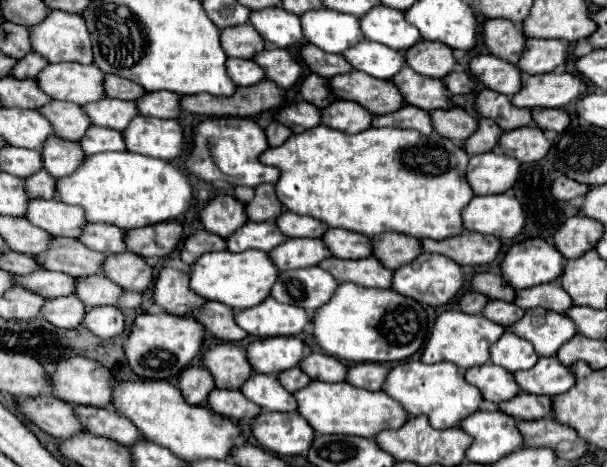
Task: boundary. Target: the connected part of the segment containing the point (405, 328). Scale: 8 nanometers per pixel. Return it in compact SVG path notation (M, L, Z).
M342 282L338 292L312 314L314 342L342 362L400 362L412 356L428 338L424 308L392 288L362 288Z

